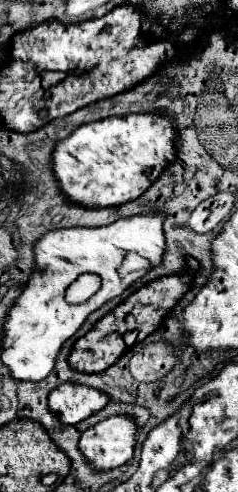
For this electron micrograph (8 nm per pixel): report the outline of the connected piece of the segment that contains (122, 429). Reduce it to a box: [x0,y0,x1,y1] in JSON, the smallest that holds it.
[79,415,137,471]

